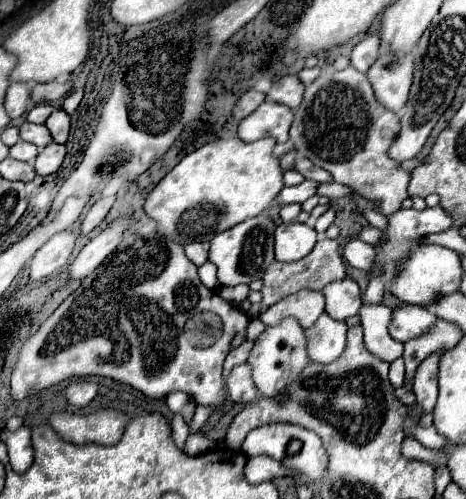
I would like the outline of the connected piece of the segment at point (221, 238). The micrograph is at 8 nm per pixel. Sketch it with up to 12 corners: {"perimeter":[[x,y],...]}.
{"perimeter":[[251,217],[211,241],[221,285],[251,283],[273,257],[275,223]]}

